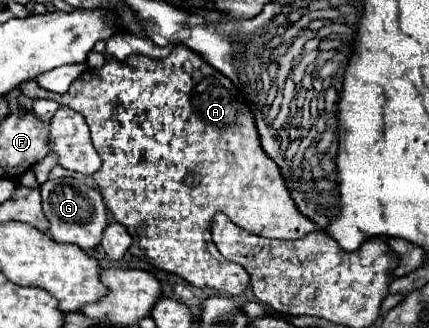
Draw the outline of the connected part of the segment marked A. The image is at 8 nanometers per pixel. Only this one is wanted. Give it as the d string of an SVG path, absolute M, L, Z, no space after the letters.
M178 44L174 48L174 52L168 56L168 58L148 58L148 56L142 56L142 54L132 54L128 56L126 60L116 60L116 58L108 58L106 64L98 70L92 70L88 68L70 88L66 94L60 94L60 96L50 96L50 98L56 98L58 104L62 106L68 106L80 114L84 114L84 118L88 120L88 126L90 126L90 134L92 134L92 144L96 148L96 152L100 154L102 158L102 166L98 172L94 172L94 176L90 174L86 178L86 184L90 188L96 188L104 202L106 202L106 208L108 212L112 214L112 218L120 224L126 226L128 234L132 236L132 248L130 252L134 256L138 256L140 260L146 260L148 264L160 268L160 270L166 270L166 272L172 272L172 274L178 274L180 278L184 278L186 282L190 282L192 286L198 286L198 288L214 288L214 290L220 290L220 292L226 292L230 296L240 296L244 294L244 290L248 288L250 284L250 276L248 272L236 264L236 262L228 262L224 260L222 256L218 256L218 250L210 238L210 222L212 222L212 216L216 212L224 212L234 224L242 226L244 230L252 230L252 234L260 234L264 238L280 238L280 240L296 240L296 238L304 238L306 234L314 232L316 230L316 224L306 218L304 214L300 214L300 210L294 206L294 200L290 196L290 190L286 188L286 180L282 178L282 172L280 172L280 166L262 150L262 144L260 144L260 134L256 130L256 122L254 122L254 114L248 106L248 102L244 100L242 92L230 82L230 78L226 78L222 72L218 72L216 68L212 68L200 54L194 54L190 48Z

